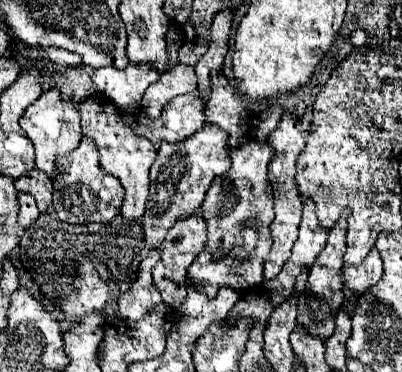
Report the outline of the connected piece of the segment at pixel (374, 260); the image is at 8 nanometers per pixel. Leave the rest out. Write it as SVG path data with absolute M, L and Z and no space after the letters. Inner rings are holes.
M373 249L361 265L343 265L343 283L353 293L365 293L383 275L383 265L379 253Z

